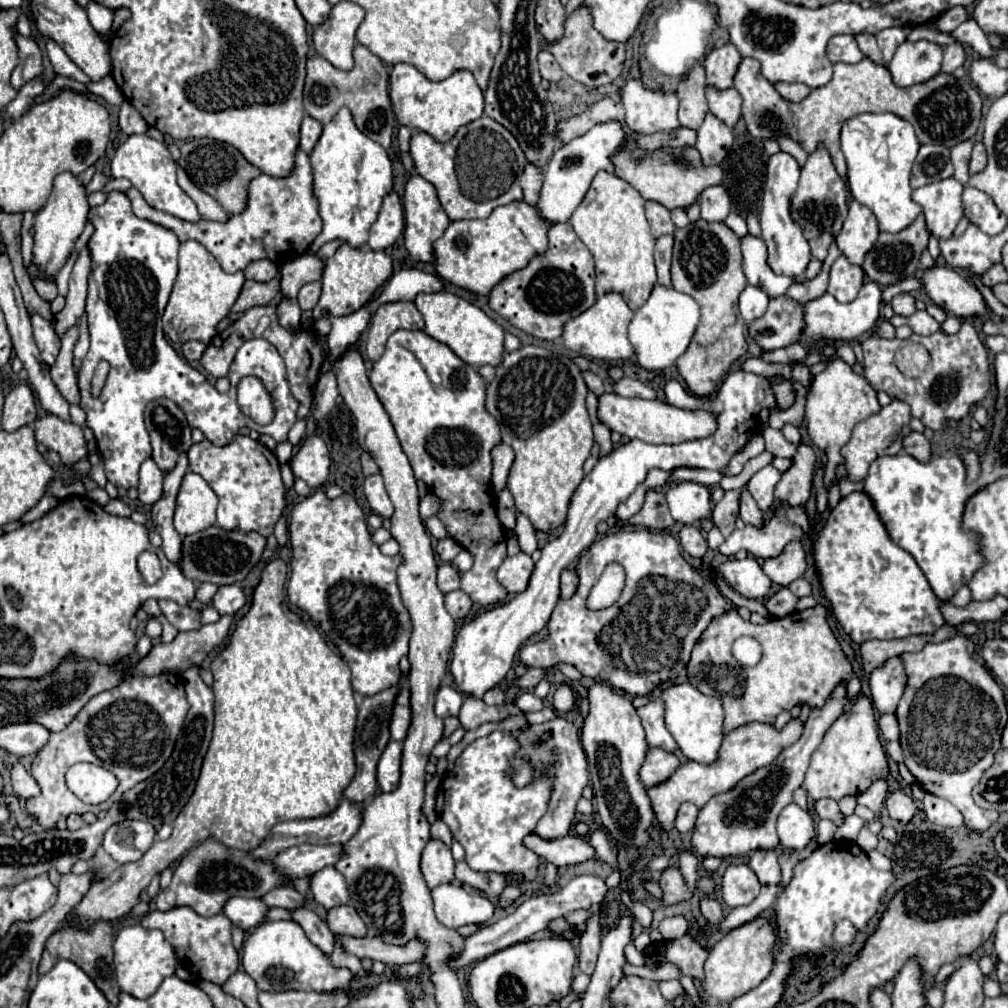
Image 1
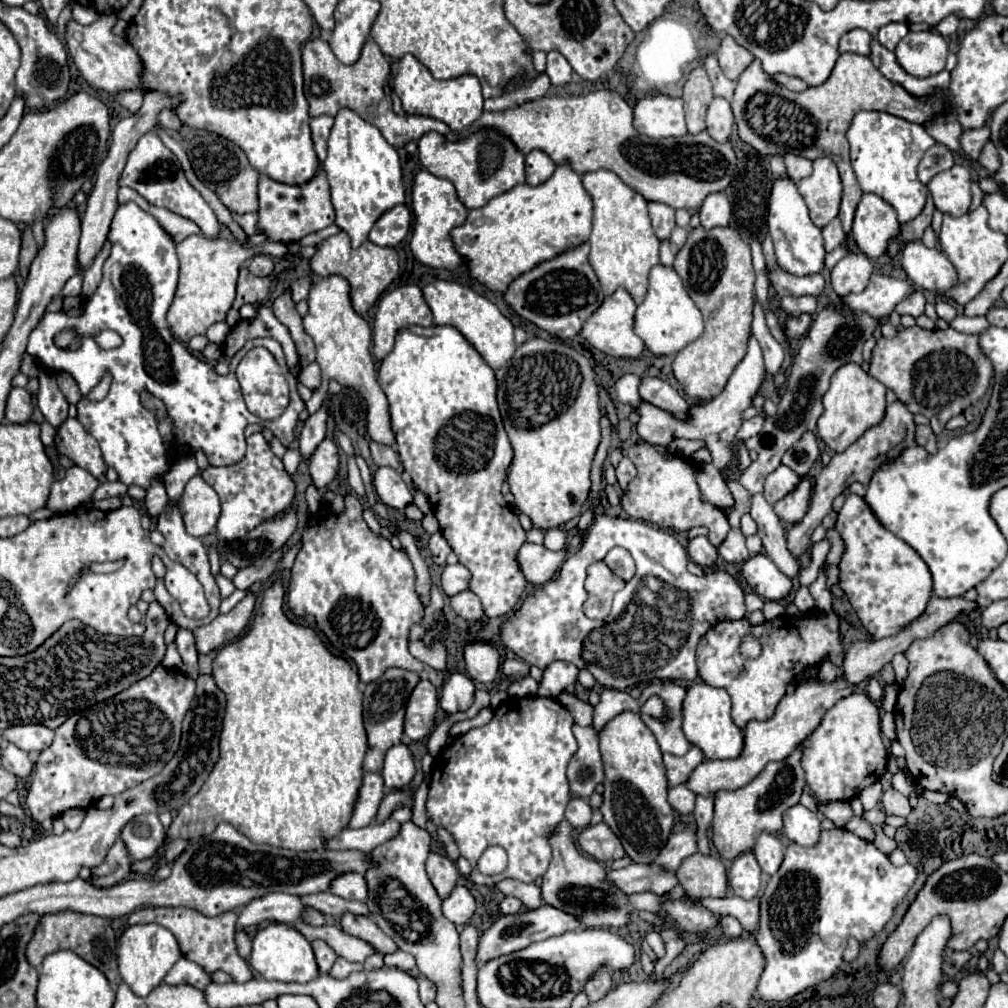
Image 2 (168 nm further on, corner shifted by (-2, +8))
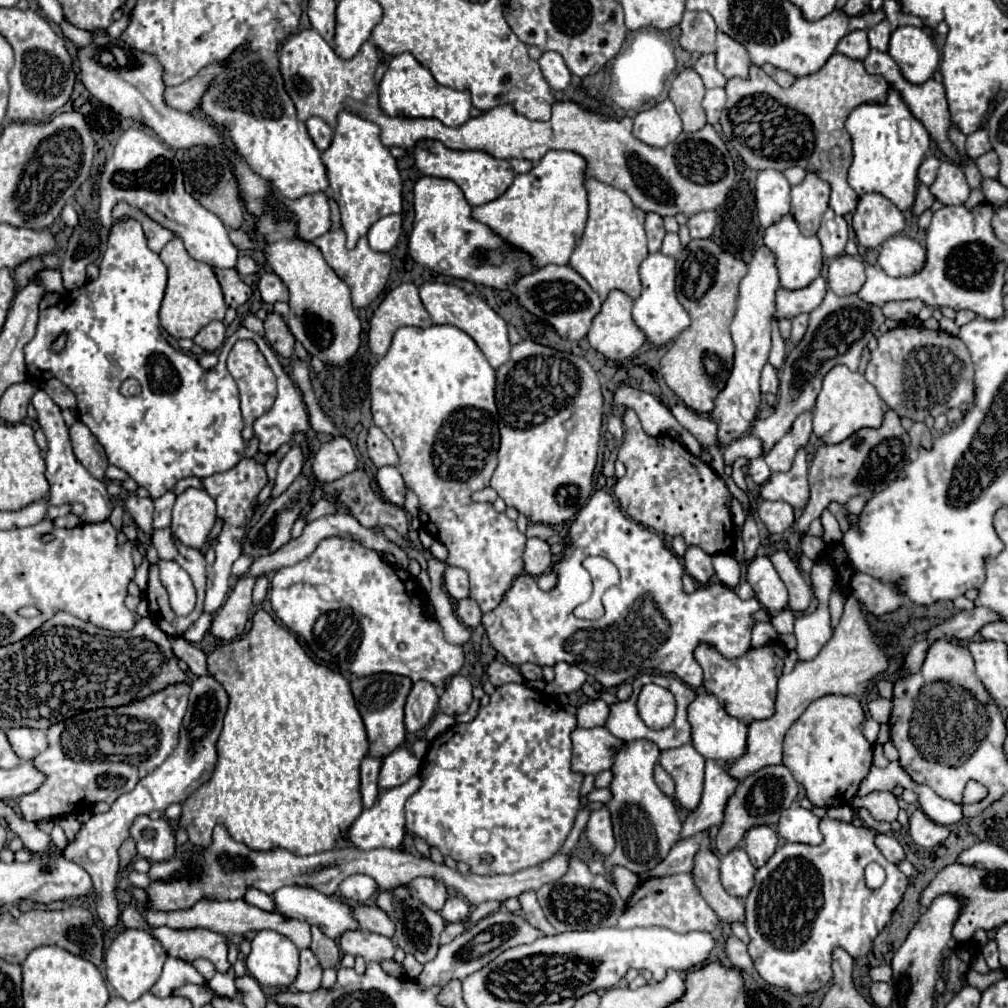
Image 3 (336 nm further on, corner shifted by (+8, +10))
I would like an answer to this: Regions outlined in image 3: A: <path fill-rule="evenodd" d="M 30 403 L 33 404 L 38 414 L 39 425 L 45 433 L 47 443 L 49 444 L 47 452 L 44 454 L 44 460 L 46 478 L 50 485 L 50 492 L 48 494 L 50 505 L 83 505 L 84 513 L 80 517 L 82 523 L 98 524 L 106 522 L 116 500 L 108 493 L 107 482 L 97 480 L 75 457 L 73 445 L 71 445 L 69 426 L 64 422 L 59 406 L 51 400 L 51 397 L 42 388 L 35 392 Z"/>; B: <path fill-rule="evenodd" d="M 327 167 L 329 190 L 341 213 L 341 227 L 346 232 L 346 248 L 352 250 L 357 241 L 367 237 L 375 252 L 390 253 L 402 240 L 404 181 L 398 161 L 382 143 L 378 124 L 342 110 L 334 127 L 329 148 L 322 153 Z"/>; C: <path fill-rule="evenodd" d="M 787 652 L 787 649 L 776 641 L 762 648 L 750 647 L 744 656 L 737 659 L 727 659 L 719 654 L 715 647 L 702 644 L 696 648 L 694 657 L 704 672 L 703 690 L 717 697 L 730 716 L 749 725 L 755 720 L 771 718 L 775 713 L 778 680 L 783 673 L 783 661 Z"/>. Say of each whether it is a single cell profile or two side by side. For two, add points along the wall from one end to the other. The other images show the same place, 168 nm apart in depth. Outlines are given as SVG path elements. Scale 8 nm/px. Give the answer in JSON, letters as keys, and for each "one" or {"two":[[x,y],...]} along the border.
{"A":"one","B":{"two":[[401,214],[390,213],[384,215],[368,230],[366,236]]},"C":"one"}

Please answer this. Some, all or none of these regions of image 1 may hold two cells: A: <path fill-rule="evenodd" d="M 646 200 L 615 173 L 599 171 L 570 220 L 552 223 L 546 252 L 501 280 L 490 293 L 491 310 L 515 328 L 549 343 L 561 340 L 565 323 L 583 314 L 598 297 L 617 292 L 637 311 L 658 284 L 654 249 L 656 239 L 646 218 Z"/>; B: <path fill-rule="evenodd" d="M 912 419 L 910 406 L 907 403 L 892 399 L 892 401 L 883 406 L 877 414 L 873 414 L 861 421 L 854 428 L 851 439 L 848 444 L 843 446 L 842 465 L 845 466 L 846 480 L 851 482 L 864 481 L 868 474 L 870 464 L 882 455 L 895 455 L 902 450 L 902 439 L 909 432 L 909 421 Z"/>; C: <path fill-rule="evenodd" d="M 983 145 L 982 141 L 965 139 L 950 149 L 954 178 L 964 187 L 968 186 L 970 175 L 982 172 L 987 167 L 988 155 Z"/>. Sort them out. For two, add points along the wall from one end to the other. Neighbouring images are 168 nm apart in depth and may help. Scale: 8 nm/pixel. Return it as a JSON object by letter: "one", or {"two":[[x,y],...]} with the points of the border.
{"A":{"two":[[569,222],[574,233],[592,256],[595,273],[594,289],[597,297]]},"B":"one","C":{"two":[[975,140],[969,159],[968,172],[970,174]]}}

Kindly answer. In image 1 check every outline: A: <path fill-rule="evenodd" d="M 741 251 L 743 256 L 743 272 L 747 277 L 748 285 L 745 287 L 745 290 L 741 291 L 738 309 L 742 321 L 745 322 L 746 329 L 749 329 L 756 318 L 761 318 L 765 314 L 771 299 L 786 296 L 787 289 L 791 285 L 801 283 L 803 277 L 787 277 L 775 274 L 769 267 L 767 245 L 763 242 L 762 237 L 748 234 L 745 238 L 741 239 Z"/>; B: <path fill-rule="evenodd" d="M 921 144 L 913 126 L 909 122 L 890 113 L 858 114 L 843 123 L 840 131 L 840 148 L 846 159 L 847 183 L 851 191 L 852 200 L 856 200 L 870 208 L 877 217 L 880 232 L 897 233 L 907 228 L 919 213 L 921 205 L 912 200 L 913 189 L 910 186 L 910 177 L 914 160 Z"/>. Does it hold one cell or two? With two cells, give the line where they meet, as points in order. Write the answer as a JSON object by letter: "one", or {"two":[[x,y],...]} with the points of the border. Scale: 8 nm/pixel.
{"A":{"two":[[748,285],[755,285],[770,299]]},"B":"one"}

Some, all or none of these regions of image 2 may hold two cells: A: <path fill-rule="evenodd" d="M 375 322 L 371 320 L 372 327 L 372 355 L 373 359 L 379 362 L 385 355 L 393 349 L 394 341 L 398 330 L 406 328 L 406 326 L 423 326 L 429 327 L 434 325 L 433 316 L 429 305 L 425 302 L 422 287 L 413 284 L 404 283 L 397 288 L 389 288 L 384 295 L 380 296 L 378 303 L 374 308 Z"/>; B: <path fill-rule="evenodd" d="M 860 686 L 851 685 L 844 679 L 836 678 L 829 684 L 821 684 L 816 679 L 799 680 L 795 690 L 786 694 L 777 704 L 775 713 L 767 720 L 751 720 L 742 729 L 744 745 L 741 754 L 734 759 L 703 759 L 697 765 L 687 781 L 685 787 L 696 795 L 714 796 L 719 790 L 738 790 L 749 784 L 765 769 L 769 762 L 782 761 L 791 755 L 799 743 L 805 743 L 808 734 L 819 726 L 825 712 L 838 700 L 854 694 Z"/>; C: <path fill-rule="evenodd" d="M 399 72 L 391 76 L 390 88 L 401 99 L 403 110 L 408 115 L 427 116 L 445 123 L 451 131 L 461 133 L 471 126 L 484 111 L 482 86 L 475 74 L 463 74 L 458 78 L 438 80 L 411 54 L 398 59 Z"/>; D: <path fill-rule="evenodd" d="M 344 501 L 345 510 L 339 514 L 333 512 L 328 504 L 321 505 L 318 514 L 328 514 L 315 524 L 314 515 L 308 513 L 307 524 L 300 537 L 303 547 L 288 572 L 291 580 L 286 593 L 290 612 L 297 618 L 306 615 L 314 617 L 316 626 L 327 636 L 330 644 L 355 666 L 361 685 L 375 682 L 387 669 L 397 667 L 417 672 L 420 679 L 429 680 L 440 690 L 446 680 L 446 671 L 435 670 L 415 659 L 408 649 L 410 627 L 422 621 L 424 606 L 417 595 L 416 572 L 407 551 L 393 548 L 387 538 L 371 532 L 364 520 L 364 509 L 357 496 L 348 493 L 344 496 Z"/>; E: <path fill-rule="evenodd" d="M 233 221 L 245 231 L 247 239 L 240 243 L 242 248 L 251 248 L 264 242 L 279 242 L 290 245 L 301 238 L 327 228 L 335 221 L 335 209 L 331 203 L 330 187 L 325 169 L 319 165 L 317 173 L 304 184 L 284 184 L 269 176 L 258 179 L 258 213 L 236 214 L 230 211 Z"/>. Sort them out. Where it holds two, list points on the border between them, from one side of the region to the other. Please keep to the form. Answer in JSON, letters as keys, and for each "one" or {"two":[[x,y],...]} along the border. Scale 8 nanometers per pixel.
{"A":"one","B":"one","C":"one","D":"one","E":{"two":[[258,213],[256,230],[247,235]]}}

